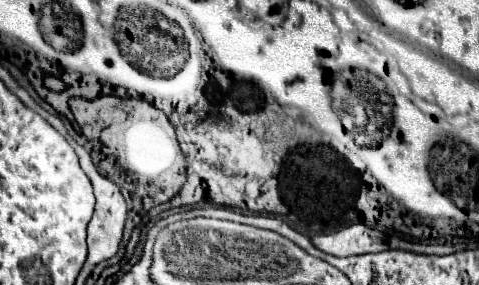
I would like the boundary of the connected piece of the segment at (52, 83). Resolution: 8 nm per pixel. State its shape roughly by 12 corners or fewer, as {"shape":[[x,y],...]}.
{"shape":[[51,76],[43,78],[43,86],[53,92],[67,90],[61,78]]}

